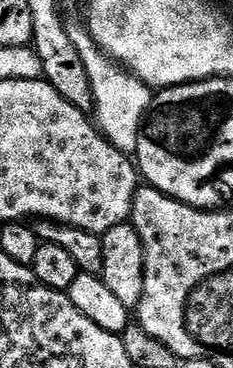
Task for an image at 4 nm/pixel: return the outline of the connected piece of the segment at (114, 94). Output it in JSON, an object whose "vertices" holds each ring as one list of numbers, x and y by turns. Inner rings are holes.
{"vertices":[[68,20,66,31,76,45,83,65,87,69,92,85,95,117,99,129,111,144,124,153,133,153,136,149,135,141,139,139,142,126,150,110,153,98,152,90,146,83,140,82,131,72,119,66,110,56,104,54,91,38,91,34,80,22]]}

